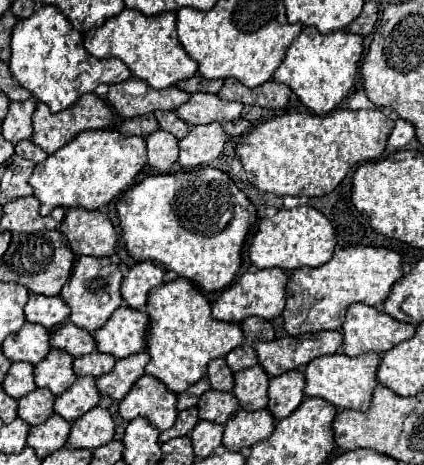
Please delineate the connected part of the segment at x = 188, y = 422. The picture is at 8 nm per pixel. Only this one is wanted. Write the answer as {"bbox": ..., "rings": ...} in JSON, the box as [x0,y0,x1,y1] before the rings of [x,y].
{"bbox":[160,407,200,443],"rings":[[[190,407],[190,409],[186,409],[186,411],[180,411],[180,415],[178,415],[178,419],[176,419],[176,425],[174,425],[172,429],[160,433],[160,443],[166,443],[166,441],[170,441],[170,439],[174,439],[174,437],[190,435],[198,421],[200,421],[200,417],[198,417],[198,409],[196,409],[196,407]]]}

